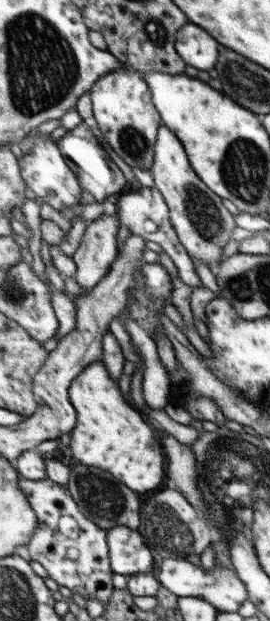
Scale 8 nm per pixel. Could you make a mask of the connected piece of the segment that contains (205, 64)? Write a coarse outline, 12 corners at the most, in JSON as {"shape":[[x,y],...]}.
{"shape":[[188,22],[175,50],[186,65],[208,71],[218,61],[218,43]]}

